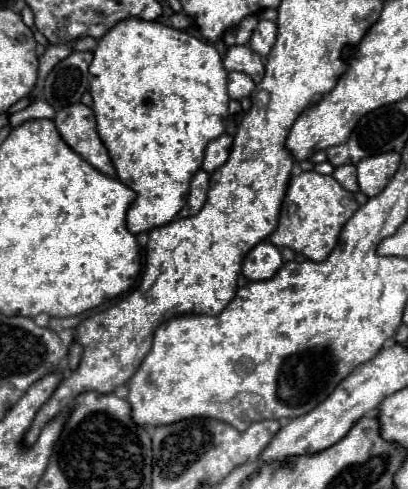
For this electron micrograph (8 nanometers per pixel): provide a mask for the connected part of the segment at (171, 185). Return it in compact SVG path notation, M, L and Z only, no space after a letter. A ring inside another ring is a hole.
M130 17L126 21L120 21L118 25L114 25L114 29L110 29L100 41L98 41L98 47L94 51L94 59L90 63L90 95L94 99L94 113L96 113L96 123L98 123L98 133L104 141L104 145L108 147L108 153L114 161L114 167L116 167L116 173L118 173L118 179L128 185L132 191L136 191L136 201L130 205L128 209L128 231L138 235L138 233L146 233L146 231L152 231L154 227L162 227L166 223L170 223L174 219L174 215L186 205L186 197L188 197L188 187L190 187L190 179L194 177L194 173L202 167L202 159L204 159L204 149L206 145L220 137L224 133L224 115L228 115L228 91L226 91L226 85L228 85L228 73L222 65L222 59L220 59L220 53L206 41L200 41L196 39L194 35L186 33L186 31L176 31L168 25L162 25L162 23L156 23L156 21L144 21L144 19L138 19L138 17Z

